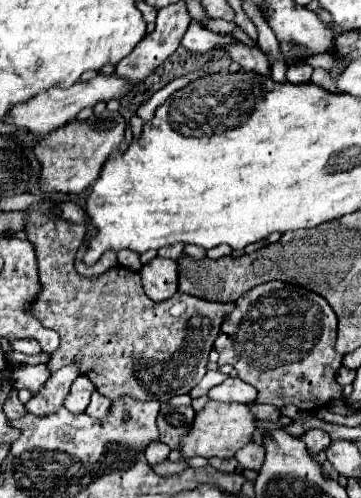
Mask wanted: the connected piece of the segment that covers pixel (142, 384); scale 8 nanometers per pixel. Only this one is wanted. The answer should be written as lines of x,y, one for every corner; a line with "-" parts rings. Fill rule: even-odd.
42,204
30,208
30,218
26,224
28,240
36,248
38,258
38,278
40,278
40,294
34,302
30,302
28,310
34,318
38,318
44,326
56,330
62,338
58,350
48,360
50,372
70,364
72,360
80,364
80,372
88,376
98,392
112,402
122,396
132,396
136,400
158,400
166,402
176,394
188,394
196,382
206,374
208,352
214,346
214,338
220,332
222,320
236,308
234,304
208,302
202,298
194,298
184,292
176,292
172,298
154,302
146,296
142,288
140,274
134,270
126,270
124,266
116,266
116,270
108,270
108,274
100,274
100,278
84,278
74,268
74,256
77,247
82,244
86,227
81,224
68,224
54,220
50,216
52,204

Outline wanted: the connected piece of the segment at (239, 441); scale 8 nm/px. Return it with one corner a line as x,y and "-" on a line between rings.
210,400
202,412
196,414
190,432
182,438
182,454
184,456
204,456
204,458
234,458
234,454
252,442
252,434
256,432
256,416
250,412
246,404
220,404

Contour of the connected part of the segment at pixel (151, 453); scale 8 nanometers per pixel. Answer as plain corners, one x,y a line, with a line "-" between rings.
158,440
158,442
150,442
150,444
148,444
148,448
146,448
146,460
150,462
150,466
154,466
156,462
166,460
168,452
170,452
170,448
168,448
168,446
164,446
160,440

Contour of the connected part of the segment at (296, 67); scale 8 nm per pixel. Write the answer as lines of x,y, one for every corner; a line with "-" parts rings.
292,64
288,66
288,72
286,72
286,80
292,84
310,82
310,76
312,76
312,66
308,64

